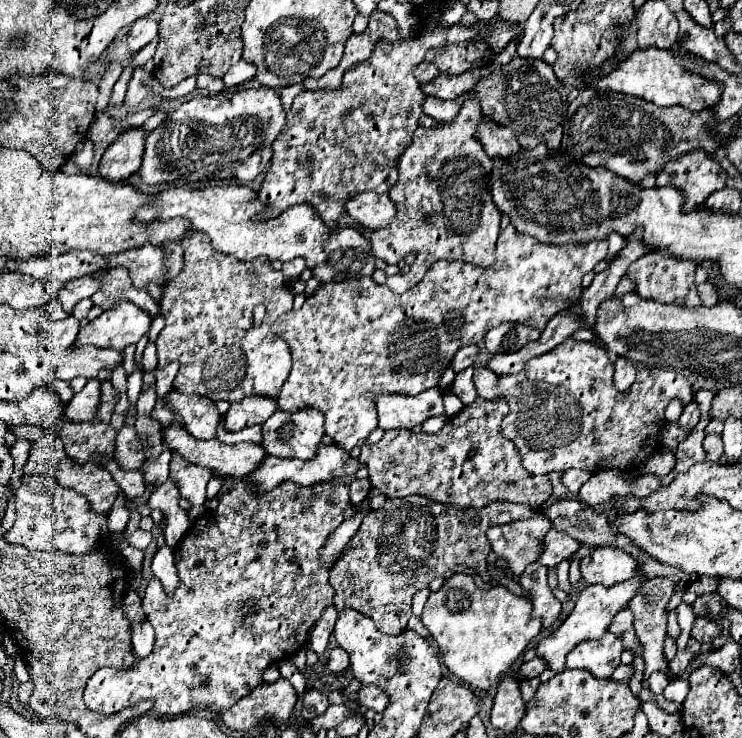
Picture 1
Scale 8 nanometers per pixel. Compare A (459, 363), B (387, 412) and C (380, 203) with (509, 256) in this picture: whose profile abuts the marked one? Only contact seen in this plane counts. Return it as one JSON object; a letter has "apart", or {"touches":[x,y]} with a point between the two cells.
{"A":{"touches":[458,350]},"B":{"touches":[376,407]},"C":"apart"}

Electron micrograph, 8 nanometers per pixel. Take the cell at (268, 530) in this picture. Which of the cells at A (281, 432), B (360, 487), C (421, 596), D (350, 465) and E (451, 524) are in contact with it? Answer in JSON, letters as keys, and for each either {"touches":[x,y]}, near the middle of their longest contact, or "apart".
{"A":"apart","B":{"touches":[349,500]},"C":"apart","D":{"touches":[285,480]},"E":{"touches":[331,586]}}

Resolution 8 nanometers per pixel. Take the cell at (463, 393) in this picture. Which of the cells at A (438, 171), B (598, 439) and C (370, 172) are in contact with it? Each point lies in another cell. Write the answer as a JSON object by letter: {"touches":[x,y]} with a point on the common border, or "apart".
{"A":"apart","B":{"touches":[474,382]},"C":"apart"}

